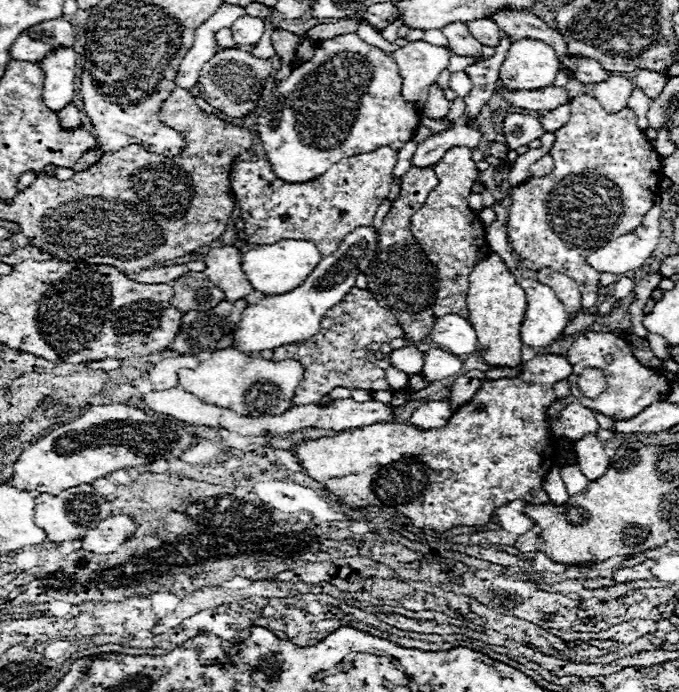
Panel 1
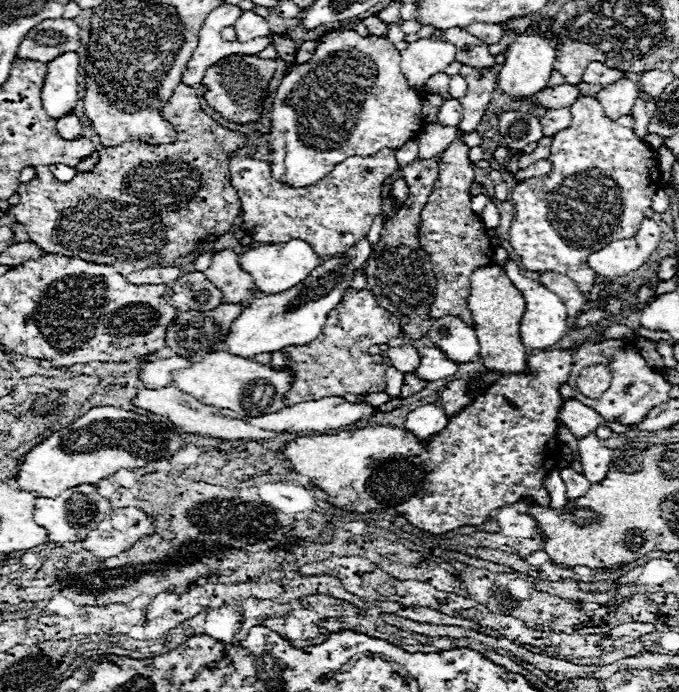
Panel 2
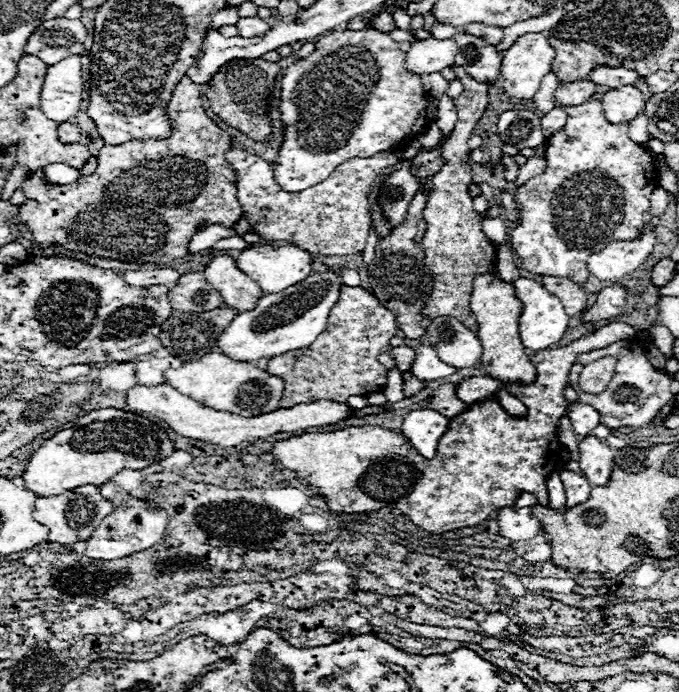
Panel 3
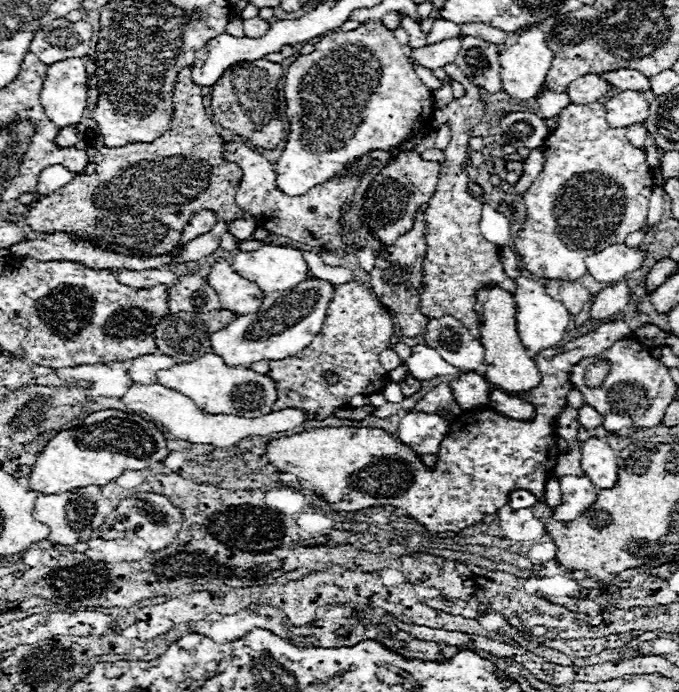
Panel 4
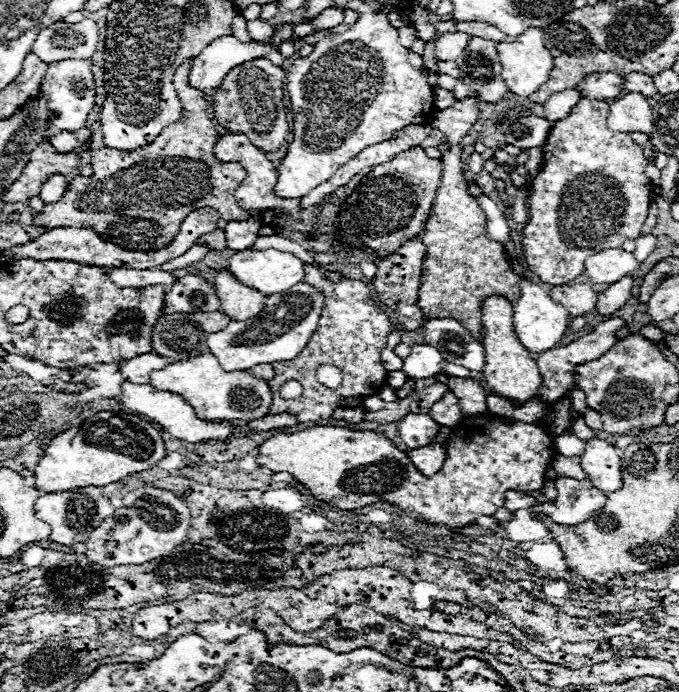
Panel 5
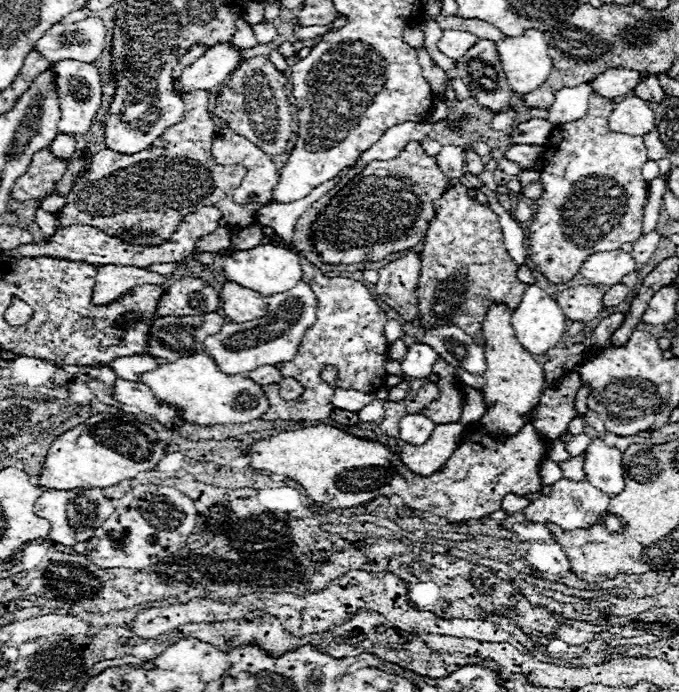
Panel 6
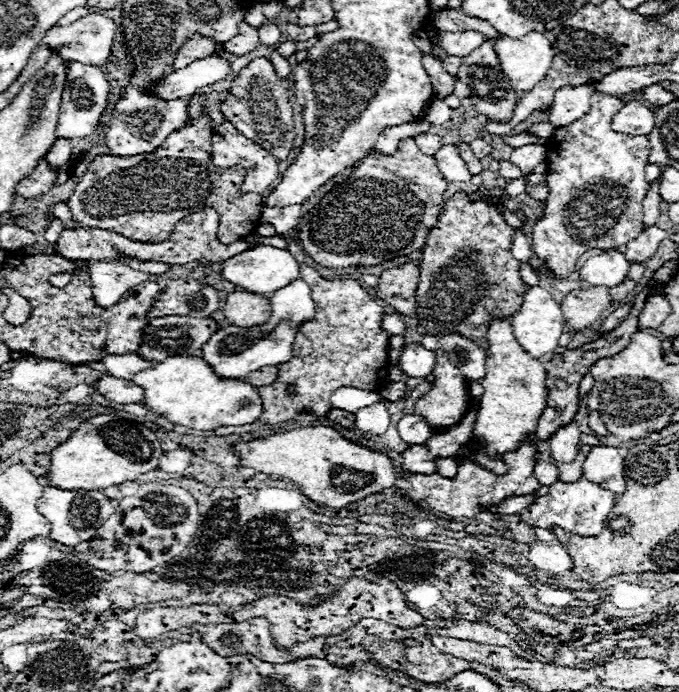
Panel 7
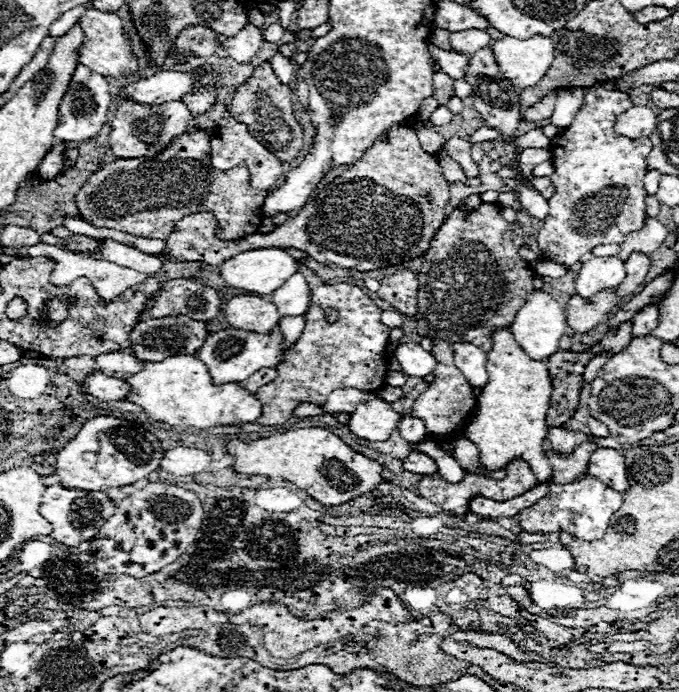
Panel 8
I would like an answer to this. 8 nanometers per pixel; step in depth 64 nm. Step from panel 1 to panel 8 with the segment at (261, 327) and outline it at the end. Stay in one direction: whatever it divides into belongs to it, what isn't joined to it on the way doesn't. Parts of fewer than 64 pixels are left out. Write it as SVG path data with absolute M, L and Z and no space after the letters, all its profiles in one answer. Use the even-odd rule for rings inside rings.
M300 272L288 278L284 286L280 286L272 294L272 304L278 308L280 316L300 316L308 312L308 284ZM226 328L220 332L214 332L206 338L204 346L196 352L196 356L206 364L210 376L212 376L212 384L220 386L220 384L228 384L228 382L244 382L248 380L254 372L262 370L262 368L276 368L282 358L282 332L280 328L276 328L272 332L272 336L262 336L262 334L254 334L254 332L244 332L244 330L236 330L236 328Z

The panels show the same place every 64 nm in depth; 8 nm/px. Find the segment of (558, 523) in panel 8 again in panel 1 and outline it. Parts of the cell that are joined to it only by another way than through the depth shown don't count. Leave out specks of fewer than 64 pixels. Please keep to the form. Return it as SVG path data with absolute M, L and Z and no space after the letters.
M576 464L562 466L560 468L560 476L562 476L562 480L564 480L566 490L568 490L570 496L576 496L576 494L584 492L586 486L588 486L588 478L580 472L580 468Z

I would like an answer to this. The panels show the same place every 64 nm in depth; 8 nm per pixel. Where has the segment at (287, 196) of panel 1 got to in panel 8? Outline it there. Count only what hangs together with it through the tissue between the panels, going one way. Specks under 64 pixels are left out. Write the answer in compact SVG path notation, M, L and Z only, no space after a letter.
M224 116L222 120L216 122L214 128L208 130L208 134L210 134L210 140L214 136L214 140L218 142L218 144L212 144L212 150L210 150L210 156L212 156L210 162L214 168L228 170L228 168L236 168L240 164L246 164L250 170L250 182L254 188L270 190L276 186L278 178L282 176L282 162L248 132L248 126L238 124L232 116Z

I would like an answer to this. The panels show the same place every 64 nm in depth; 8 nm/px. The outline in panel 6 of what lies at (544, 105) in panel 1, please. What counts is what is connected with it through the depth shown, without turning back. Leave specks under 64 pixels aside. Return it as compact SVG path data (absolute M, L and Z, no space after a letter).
M612 68L600 76L596 76L590 86L594 88L596 94L604 96L604 98L616 98L616 96L624 96L630 90L634 90L634 86L640 82L642 76L652 76L648 72L636 72L636 70L628 70L628 68Z

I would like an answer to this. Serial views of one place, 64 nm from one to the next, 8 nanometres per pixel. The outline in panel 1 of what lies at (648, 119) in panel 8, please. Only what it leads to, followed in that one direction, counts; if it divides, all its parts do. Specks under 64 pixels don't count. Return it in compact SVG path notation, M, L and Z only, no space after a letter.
M614 74L606 82L596 84L594 90L590 92L590 96L596 98L606 112L616 114L628 106L628 98L630 98L632 90L634 90L634 84L628 78Z

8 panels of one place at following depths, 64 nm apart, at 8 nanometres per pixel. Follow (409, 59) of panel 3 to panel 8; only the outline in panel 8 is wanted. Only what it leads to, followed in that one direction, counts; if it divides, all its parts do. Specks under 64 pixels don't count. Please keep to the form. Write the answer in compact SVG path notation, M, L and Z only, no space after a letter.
M468 30L468 32L452 32L450 34L450 44L466 54L472 54L484 46L490 46L490 34L480 32L480 30Z

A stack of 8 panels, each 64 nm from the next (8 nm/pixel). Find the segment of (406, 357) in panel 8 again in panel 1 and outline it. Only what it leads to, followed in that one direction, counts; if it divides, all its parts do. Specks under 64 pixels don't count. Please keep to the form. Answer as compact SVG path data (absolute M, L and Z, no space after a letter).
M430 348L424 352L424 368L420 372L426 380L444 380L448 376L456 376L462 370L462 360L454 354L448 354L440 348Z

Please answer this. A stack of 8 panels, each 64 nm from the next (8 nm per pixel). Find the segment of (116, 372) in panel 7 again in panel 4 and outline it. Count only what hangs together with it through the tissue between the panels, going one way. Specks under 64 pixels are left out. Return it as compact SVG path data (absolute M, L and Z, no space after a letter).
M148 354L132 360L132 366L128 368L128 374L132 382L138 384L156 384L156 372L164 368L172 368L176 362L170 356L164 354Z

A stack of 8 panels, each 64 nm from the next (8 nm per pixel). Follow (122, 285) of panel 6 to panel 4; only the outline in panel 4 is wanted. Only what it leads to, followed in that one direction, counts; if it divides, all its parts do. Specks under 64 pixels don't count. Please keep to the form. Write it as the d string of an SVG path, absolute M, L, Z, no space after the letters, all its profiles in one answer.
M152 268L152 270L116 270L116 278L122 284L128 284L132 288L148 288L148 286L156 286L156 284L166 284L168 288L172 284L176 284L178 276L170 270L160 270L160 268Z

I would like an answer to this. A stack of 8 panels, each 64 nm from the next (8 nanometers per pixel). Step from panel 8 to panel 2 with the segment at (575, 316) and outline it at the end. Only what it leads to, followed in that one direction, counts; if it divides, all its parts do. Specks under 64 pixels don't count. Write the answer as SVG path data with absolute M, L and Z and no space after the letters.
M542 272L540 284L544 284L550 292L556 292L560 296L560 300L564 300L564 304L568 308L568 316L576 316L582 312L586 298L568 276L554 274L554 272Z

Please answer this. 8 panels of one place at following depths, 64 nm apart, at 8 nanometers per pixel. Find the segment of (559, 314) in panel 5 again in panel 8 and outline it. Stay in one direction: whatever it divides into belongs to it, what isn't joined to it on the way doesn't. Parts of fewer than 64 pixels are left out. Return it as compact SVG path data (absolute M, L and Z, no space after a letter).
M534 290L526 304L520 308L520 312L514 318L514 324L510 326L512 336L520 344L520 348L532 358L532 360L546 360L558 350L558 340L566 330L566 314L560 308L560 304L546 292Z

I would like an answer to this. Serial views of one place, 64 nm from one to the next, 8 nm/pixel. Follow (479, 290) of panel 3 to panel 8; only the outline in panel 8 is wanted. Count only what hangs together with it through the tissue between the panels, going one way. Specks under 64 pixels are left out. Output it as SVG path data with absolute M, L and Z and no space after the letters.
M498 330L492 336L494 344L488 352L486 372L488 384L476 396L476 416L466 428L466 438L472 440L480 452L480 464L492 472L506 468L510 460L522 458L530 464L538 482L546 482L552 476L552 466L544 454L542 442L548 432L546 414L550 408L552 380L544 362L536 362L516 344L508 330Z

